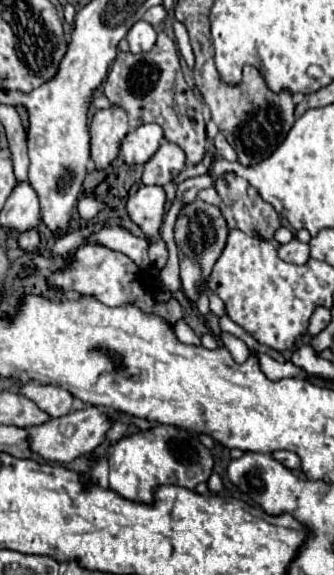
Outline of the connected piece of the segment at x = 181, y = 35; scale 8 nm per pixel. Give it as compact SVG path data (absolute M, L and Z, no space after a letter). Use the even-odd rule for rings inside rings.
M173 22L173 32L175 32L175 40L177 40L177 46L179 46L179 52L181 56L185 58L185 62L193 68L195 64L195 58L193 58L193 50L191 50L191 44L189 44L189 36L187 36L187 30L181 22Z

